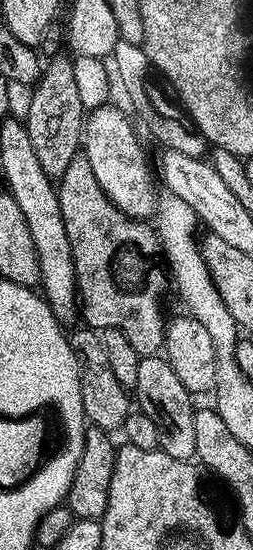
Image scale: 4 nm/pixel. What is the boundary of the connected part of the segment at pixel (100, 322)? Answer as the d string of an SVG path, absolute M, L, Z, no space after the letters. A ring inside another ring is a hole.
M78 155L69 162L69 170L58 181L59 205L61 218L65 218L65 234L69 234L69 246L73 254L75 267L75 287L81 301L81 316L86 327L94 330L116 328L129 338L129 346L137 350L140 358L144 356L158 356L163 352L163 291L169 288L169 280L165 275L162 263L155 261L155 255L160 255L158 235L150 223L134 220L125 215L97 186L97 177L93 175L93 166L89 166L89 158Z

